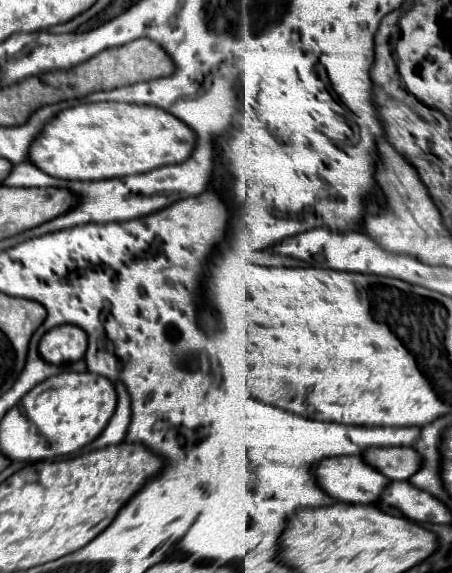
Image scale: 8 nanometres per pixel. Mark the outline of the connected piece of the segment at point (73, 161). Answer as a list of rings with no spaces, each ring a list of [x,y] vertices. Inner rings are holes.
[[[95,102],[79,104],[53,116],[31,144],[29,162],[53,178],[97,182],[185,162],[193,148],[193,130],[161,108]]]

